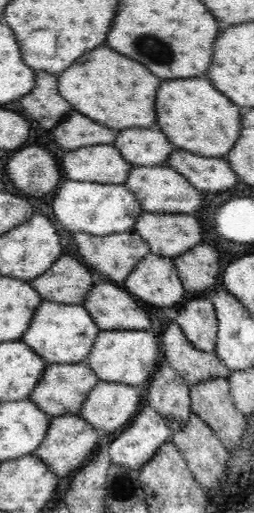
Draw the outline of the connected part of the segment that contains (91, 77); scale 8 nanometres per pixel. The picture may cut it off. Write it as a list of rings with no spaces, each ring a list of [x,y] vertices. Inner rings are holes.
[[[100,47],[100,49],[92,49],[90,53],[86,53],[80,61],[74,61],[74,65],[70,69],[66,69],[60,77],[56,77],[56,83],[60,95],[70,102],[72,109],[99,124],[118,131],[128,128],[155,128],[158,115],[154,115],[154,103],[156,103],[158,89],[161,85],[160,79],[158,76],[152,75],[142,63],[138,63],[130,57],[124,57],[110,47]]]

